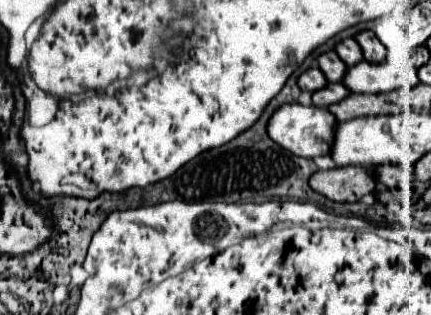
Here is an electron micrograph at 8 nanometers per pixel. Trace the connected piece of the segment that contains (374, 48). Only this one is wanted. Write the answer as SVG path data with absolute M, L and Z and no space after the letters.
M360 31L356 37L358 45L362 47L362 53L364 53L364 59L366 61L372 61L372 63L380 63L386 55L386 49L384 45L378 41L378 37L374 35L374 31Z

